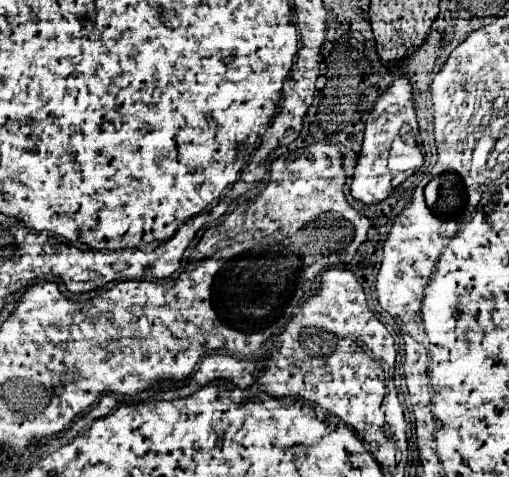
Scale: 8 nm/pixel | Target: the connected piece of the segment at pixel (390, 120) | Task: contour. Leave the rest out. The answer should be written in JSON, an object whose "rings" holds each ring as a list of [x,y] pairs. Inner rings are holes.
{"rings":[[[398,75],[376,99],[374,109],[368,115],[366,129],[364,129],[364,143],[360,151],[358,165],[354,169],[354,179],[350,193],[354,199],[362,203],[378,203],[384,201],[410,173],[408,171],[390,171],[388,167],[388,157],[390,157],[390,147],[392,141],[400,137],[406,143],[416,143],[420,145],[420,131],[418,131],[418,117],[416,117],[416,107],[414,107],[414,93],[408,75]]]}

